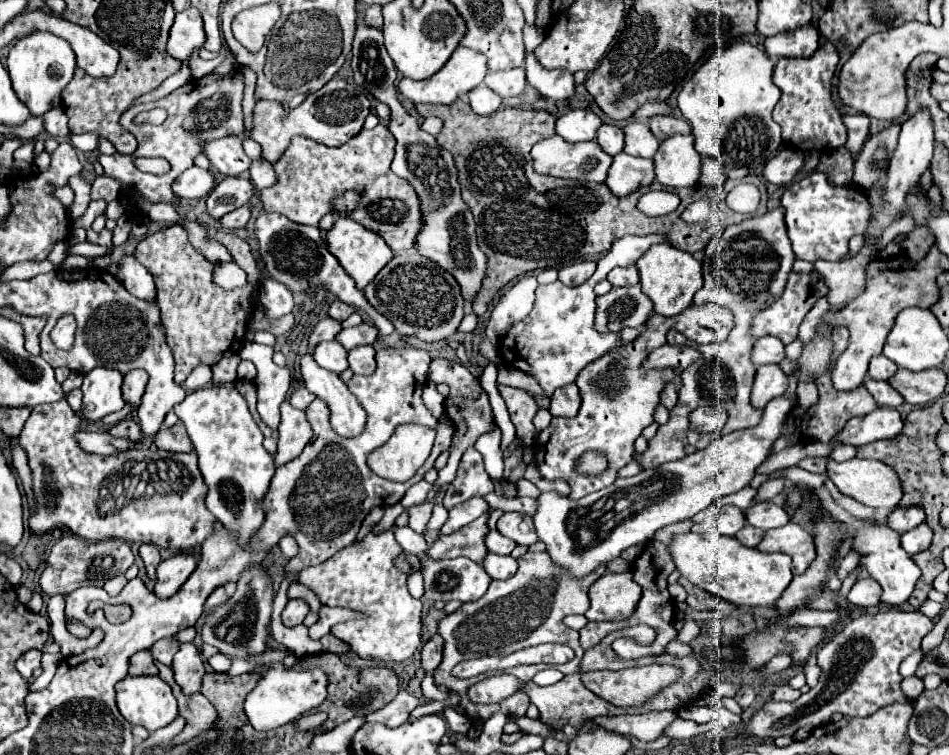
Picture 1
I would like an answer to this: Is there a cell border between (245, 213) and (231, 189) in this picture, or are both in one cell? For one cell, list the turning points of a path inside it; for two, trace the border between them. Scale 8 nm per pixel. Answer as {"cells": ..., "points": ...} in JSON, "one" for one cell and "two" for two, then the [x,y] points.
{"cells":"two","points":[[220,221],[225,214],[229,214],[229,212],[233,212],[233,210],[237,210],[237,208],[241,208],[241,206],[249,203]]}

